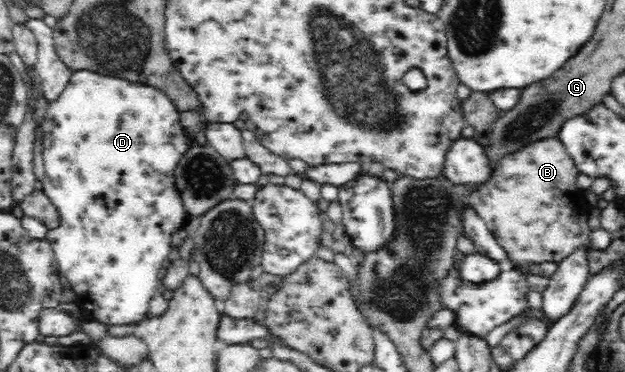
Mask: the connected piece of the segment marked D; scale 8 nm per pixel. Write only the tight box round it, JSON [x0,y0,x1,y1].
[41,70,195,325]

